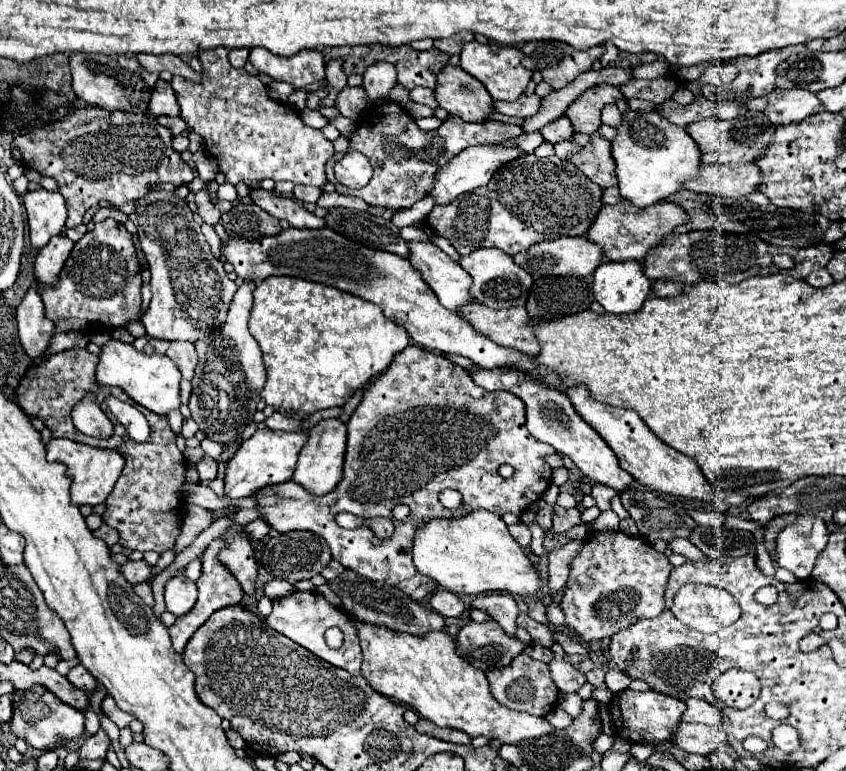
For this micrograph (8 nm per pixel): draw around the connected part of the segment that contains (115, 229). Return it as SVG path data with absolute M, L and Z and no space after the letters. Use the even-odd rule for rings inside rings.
M114 219L96 223L72 249L56 285L36 281L38 293L46 305L46 317L54 323L56 333L84 333L90 329L116 329L142 319L140 299L140 263L132 245L132 235Z

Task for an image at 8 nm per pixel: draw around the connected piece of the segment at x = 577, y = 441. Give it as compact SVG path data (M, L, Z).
M476 367L476 371L470 373L472 379L488 389L488 391L510 391L514 393L516 397L520 397L526 405L526 427L528 431L542 443L548 443L552 445L558 453L562 455L568 455L574 465L592 481L598 481L598 483L604 483L616 491L624 491L626 487L630 487L634 483L634 477L630 473L626 473L620 465L618 465L618 459L614 455L614 451L606 445L606 441L574 411L570 399L560 393L560 391L554 391L552 387L546 387L542 383L538 383L536 379L516 371L516 369L510 369L510 367L502 367L502 369L492 369L492 371L486 371L482 367Z

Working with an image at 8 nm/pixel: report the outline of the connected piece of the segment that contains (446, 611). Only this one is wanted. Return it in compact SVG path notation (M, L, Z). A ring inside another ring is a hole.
M444 589L432 595L430 605L444 617L458 617L466 609L466 603L458 595L454 595L452 591L444 591Z

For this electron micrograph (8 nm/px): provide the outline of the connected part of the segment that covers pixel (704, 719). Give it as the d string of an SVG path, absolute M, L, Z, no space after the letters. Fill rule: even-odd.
M686 699L688 709L682 715L686 723L704 723L704 725L720 725L720 711L714 705L698 699Z

